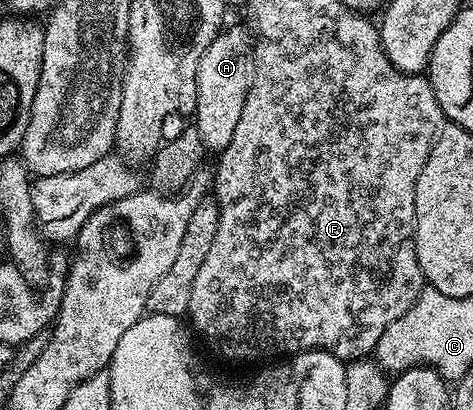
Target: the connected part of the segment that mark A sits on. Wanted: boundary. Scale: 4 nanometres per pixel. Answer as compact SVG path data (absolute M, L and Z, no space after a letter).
M225 27L214 38L214 42L206 46L206 54L202 54L202 62L198 62L194 127L209 153L219 154L226 146L230 146L230 138L234 138L234 130L238 127L238 117L242 115L242 106L246 102L250 85L252 85L252 44L249 33L245 29L243 32L240 28Z

